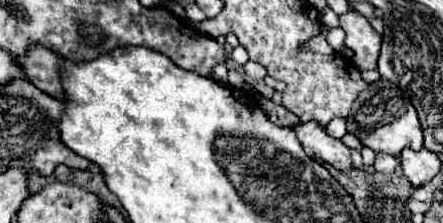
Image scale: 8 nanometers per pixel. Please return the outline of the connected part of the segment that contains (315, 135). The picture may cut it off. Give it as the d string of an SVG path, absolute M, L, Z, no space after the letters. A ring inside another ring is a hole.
M311 120L311 122L305 122L305 124L295 124L293 128L295 128L297 138L303 144L305 152L311 158L325 160L325 162L329 162L335 168L345 170L345 172L353 166L349 148L341 140L329 136L325 126L321 126L319 122Z

